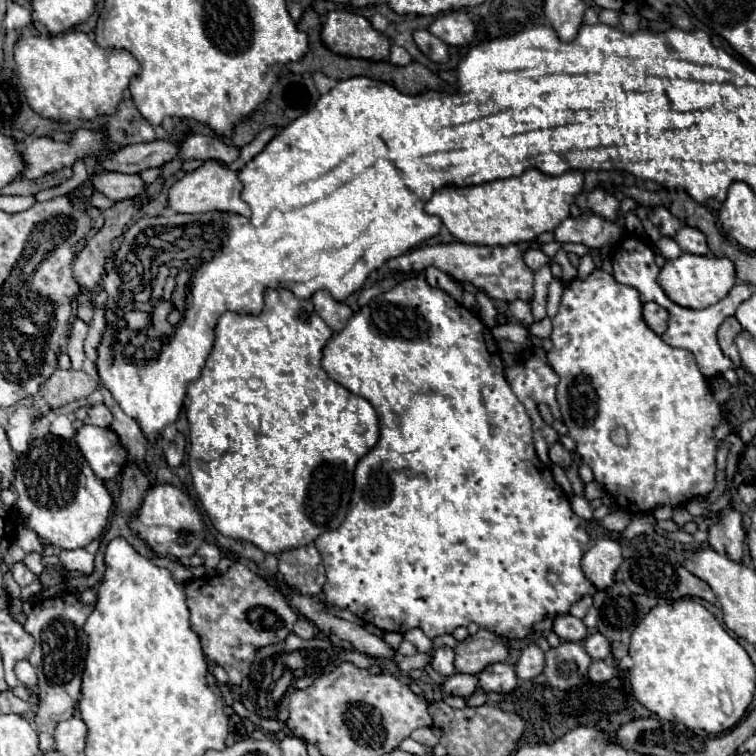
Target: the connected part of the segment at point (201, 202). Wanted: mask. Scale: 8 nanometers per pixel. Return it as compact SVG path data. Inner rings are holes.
M206 161L202 167L198 167L192 173L186 173L182 179L178 179L170 191L168 191L168 209L174 213L208 213L208 211L228 211L228 213L240 213L250 215L250 207L240 199L242 185L236 177L236 171L226 169L218 161Z

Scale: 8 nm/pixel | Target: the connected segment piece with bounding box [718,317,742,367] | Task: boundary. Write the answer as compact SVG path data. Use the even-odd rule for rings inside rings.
M728 317L728 319L722 323L722 327L720 327L720 333L718 333L720 347L722 347L724 355L732 359L732 365L734 365L734 367L738 367L738 365L740 365L738 349L736 349L736 343L734 343L734 339L736 339L736 335L738 335L740 331L742 331L740 323L738 323L734 317Z

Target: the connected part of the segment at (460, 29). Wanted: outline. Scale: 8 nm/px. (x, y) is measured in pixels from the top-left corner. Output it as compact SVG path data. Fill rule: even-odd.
M452 11L448 15L438 17L428 27L428 31L432 35L436 35L438 39L442 39L446 45L454 45L454 47L470 45L474 41L474 35L476 35L474 23L462 11Z

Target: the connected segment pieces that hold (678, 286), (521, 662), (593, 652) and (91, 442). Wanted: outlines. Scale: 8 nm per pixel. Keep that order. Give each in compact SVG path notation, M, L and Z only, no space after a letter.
M682 253L678 259L666 261L664 267L658 271L658 283L664 289L664 293L668 295L668 299L672 299L676 305L680 307L688 307L688 309L704 309L708 305L718 303L728 291L730 287L736 283L734 277L734 267L730 259L718 259L718 257L700 257L700 255L692 255L692 253Z
M528 645L522 649L522 655L516 663L518 679L534 679L544 669L544 651L538 645Z
M600 631L588 633L588 637L582 641L582 645L586 647L586 651L592 659L604 659L610 653L610 643Z
M86 423L78 429L76 443L96 477L104 481L118 477L128 463L128 451L110 427L96 427Z

